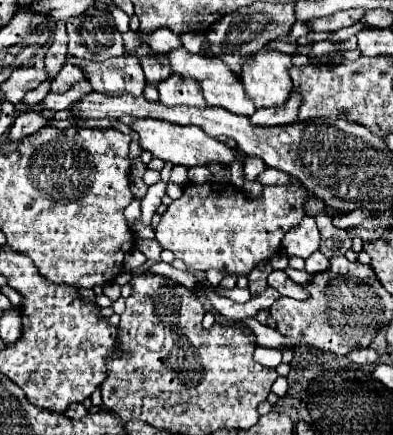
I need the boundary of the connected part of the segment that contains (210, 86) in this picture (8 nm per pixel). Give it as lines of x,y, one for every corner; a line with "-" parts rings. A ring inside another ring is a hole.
178,47
166,55
160,55
160,57
166,57
166,59
172,59
174,55
174,71
180,73
182,77
190,77
190,79
196,79
200,85
202,85
202,91
204,91
204,99
208,105
218,105
218,107
224,107
228,109
230,113
238,113
238,115
252,115
256,109
254,109
254,103
250,101
250,97
246,97
244,89
242,89
242,83
240,83
240,77
234,75
230,71
230,67
226,67
226,63
222,63
222,59
218,57
206,57
206,55
192,55
188,53
184,47

